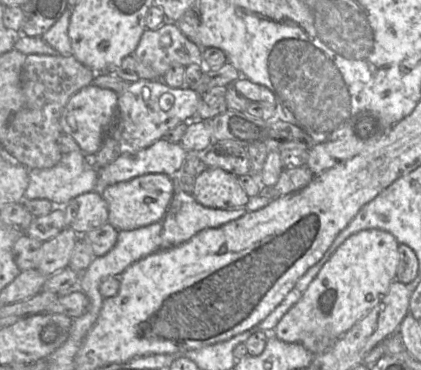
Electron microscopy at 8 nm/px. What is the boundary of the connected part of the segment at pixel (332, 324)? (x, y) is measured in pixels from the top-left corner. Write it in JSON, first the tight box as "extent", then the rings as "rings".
{"extent":[270,229,398,343],"rings":[[[381,229],[362,230],[348,237],[322,266],[302,297],[286,312],[270,334],[288,343],[301,343],[307,336],[340,338],[387,294],[390,284],[396,279],[398,246],[397,239]]]}

